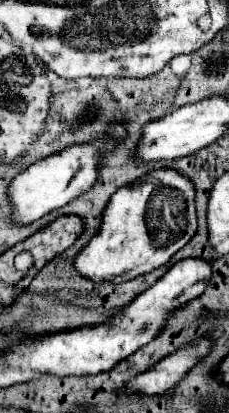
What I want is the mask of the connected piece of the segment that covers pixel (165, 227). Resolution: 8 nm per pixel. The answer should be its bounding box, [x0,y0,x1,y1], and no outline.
[76,169,196,283]

